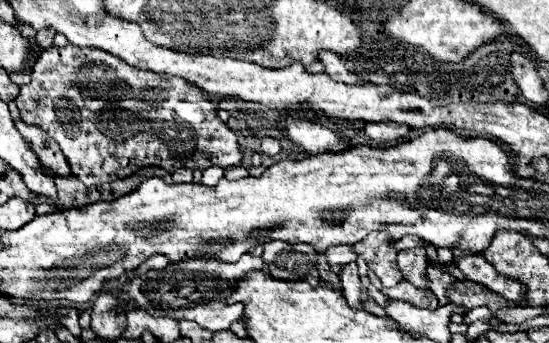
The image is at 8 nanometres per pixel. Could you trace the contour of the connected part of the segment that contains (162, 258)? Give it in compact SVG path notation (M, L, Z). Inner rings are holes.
M153 255L135 270L135 276L141 276L141 274L145 274L145 272L150 269L163 270L163 268L166 268L169 265L168 263L169 259L165 255Z

